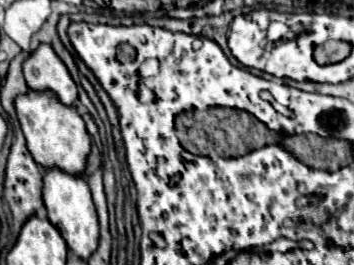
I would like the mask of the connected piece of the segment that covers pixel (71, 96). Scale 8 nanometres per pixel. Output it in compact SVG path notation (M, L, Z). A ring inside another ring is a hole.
M39 45L39 49L31 53L23 65L23 73L33 91L53 91L55 97L67 107L77 103L77 85L49 45Z

